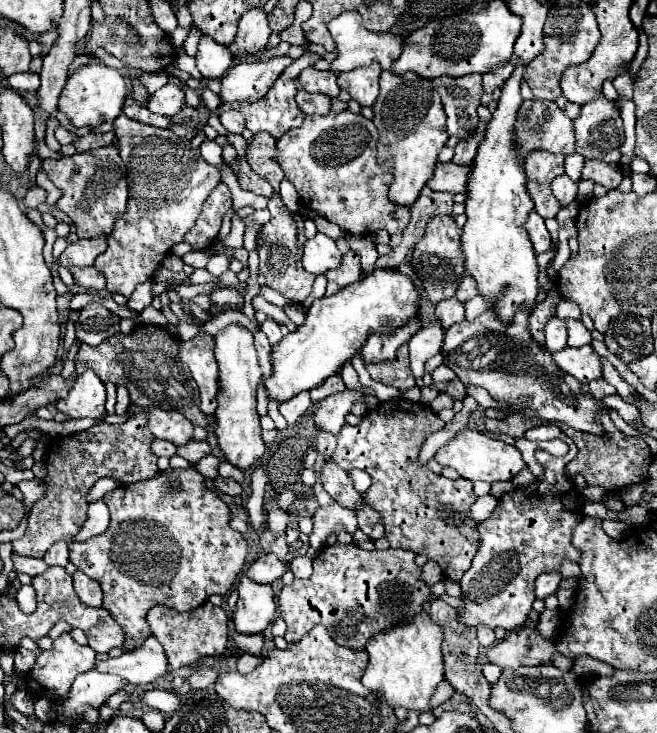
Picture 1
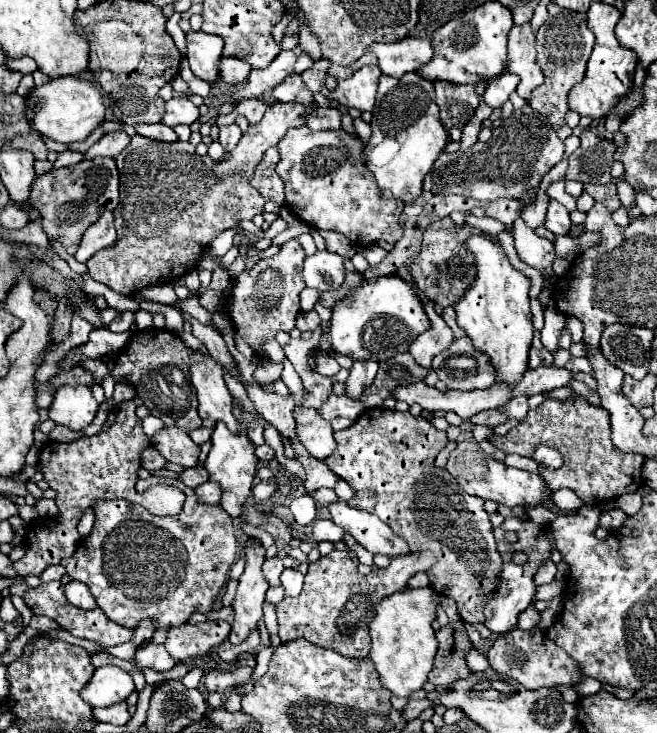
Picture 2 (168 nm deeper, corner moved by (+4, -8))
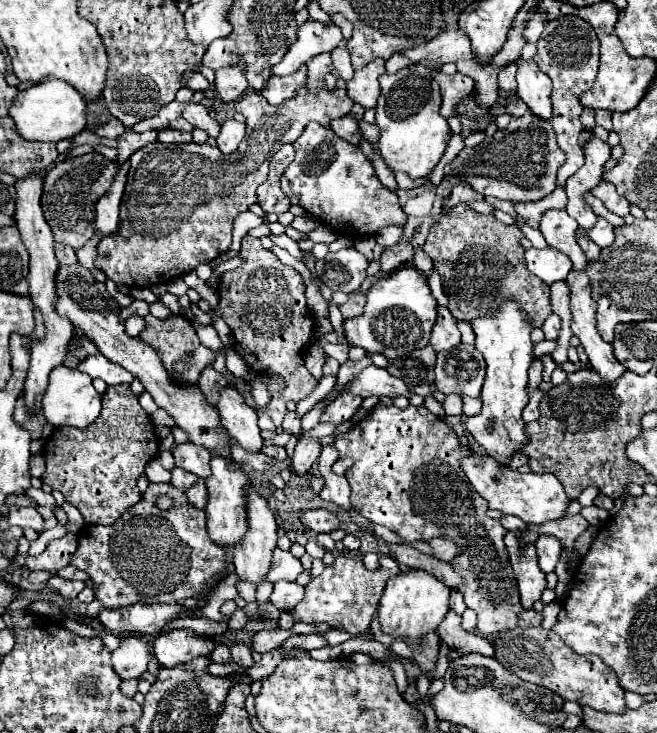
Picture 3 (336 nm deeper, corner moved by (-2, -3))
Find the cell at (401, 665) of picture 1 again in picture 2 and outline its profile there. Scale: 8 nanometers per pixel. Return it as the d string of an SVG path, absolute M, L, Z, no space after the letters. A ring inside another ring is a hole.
M406 587L404 591L382 599L376 607L374 619L368 623L372 637L372 649L368 657L374 661L382 685L398 697L408 697L410 693L422 689L422 685L428 681L428 673L432 669L432 661L438 647L432 621L436 619L440 599L442 597L432 587Z

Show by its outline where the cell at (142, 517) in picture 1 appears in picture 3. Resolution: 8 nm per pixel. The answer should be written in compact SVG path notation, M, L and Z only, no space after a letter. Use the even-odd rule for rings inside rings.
M152 482L144 492L142 500L136 506L128 508L112 526L84 526L82 532L78 534L78 550L72 556L70 564L84 570L90 576L90 580L94 582L92 590L96 594L96 600L100 600L104 608L124 608L146 600L180 604L186 598L198 598L208 584L222 578L220 574L224 574L228 568L226 552L228 552L226 546L216 546L216 542L208 538L206 514L204 510L196 510L188 502L186 490L180 490L170 482L162 484ZM160 494L174 496L176 506L168 512L158 510L154 506L154 500Z

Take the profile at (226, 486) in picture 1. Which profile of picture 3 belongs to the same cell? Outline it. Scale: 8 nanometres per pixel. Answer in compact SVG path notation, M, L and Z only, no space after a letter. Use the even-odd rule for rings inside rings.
M202 478L192 488L188 488L186 494L188 494L190 504L196 508L204 508L208 504L208 488L206 488L206 482Z

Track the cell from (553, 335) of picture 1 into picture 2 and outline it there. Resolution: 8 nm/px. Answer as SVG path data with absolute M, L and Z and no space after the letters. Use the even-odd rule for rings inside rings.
M548 305L544 309L544 329L540 331L540 337L542 337L542 343L548 351L556 351L558 349L558 337L562 335L562 329L564 329L564 313L558 311L556 305Z

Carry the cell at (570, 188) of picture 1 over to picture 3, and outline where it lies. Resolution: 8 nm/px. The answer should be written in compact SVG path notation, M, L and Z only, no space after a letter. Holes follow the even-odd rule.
M548 210L544 214L544 218L540 220L540 230L546 238L546 242L558 250L562 250L564 254L568 254L568 258L572 260L572 268L574 270L584 270L588 260L584 258L584 252L580 250L576 238L574 238L574 230L578 228L576 220L570 218L566 214L566 210Z

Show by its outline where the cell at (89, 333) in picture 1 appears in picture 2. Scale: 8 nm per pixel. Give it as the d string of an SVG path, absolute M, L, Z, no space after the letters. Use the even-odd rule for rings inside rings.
M122 311L116 319L112 319L108 329L114 331L114 333L122 333L122 331L130 331L132 323L134 323L134 313L132 311Z

